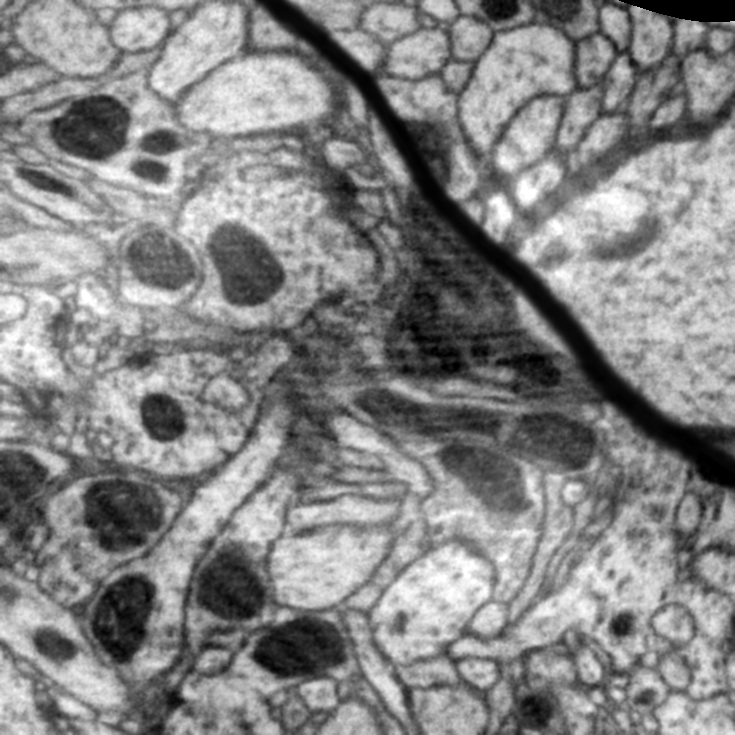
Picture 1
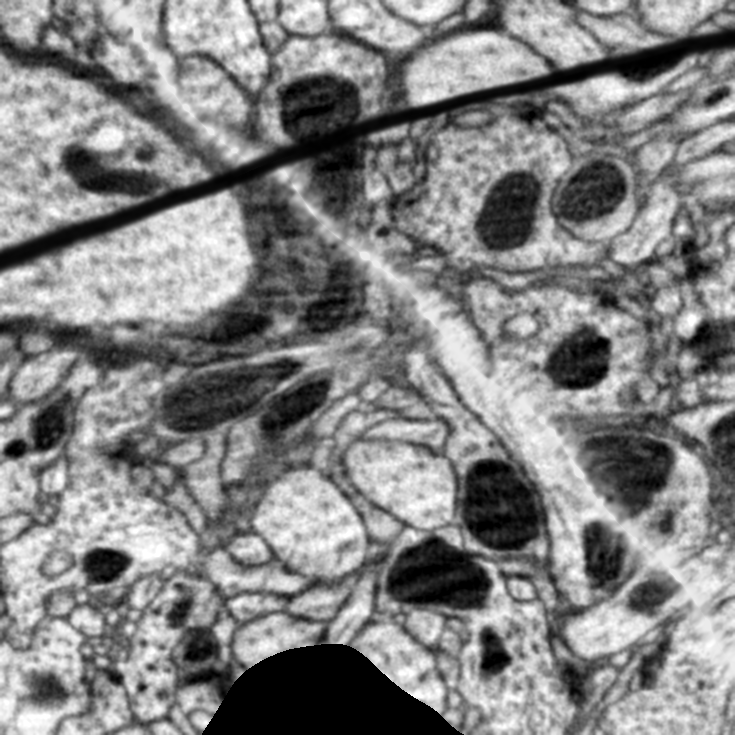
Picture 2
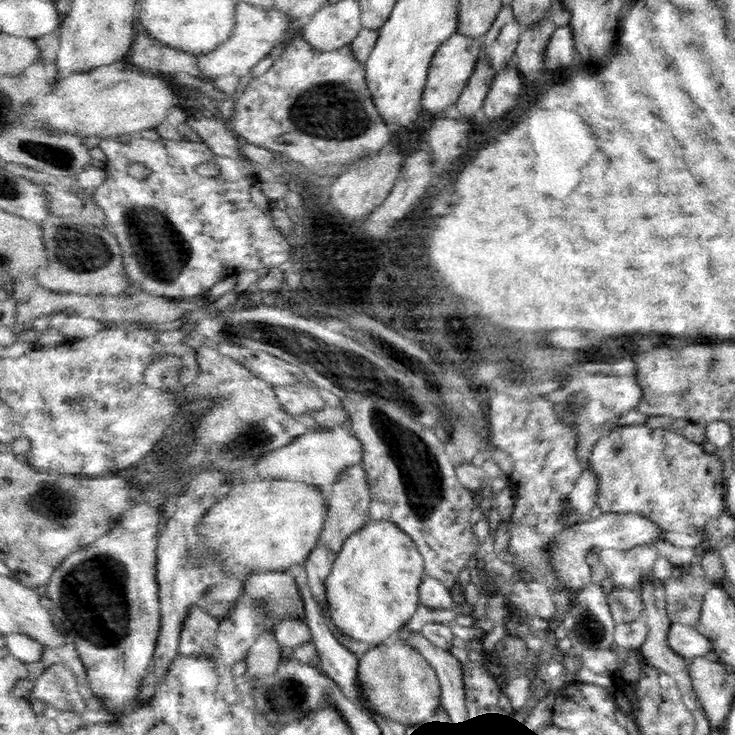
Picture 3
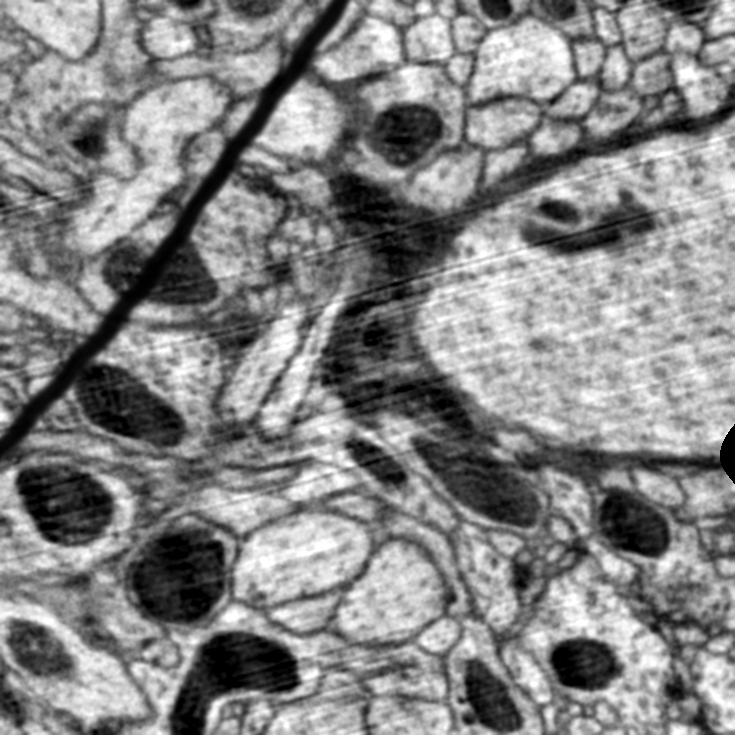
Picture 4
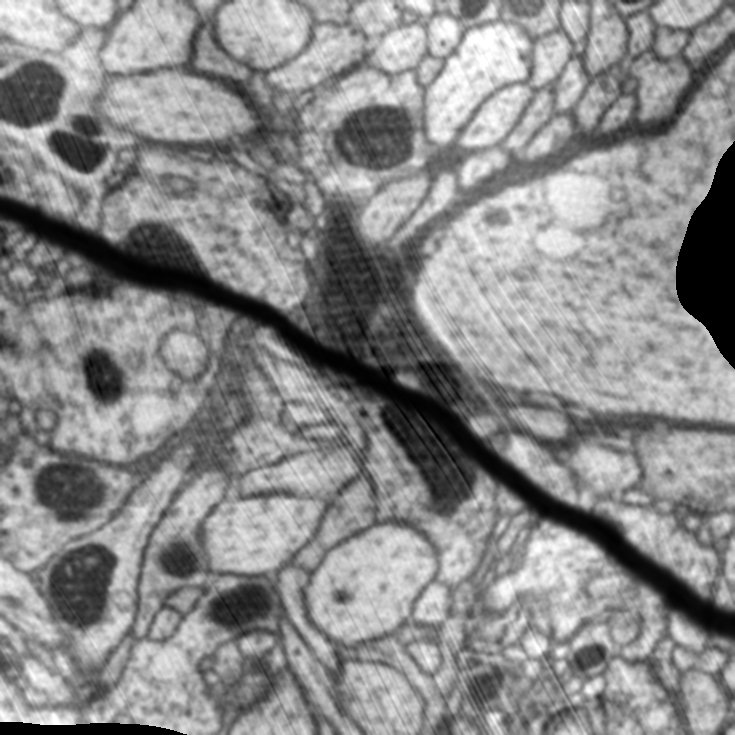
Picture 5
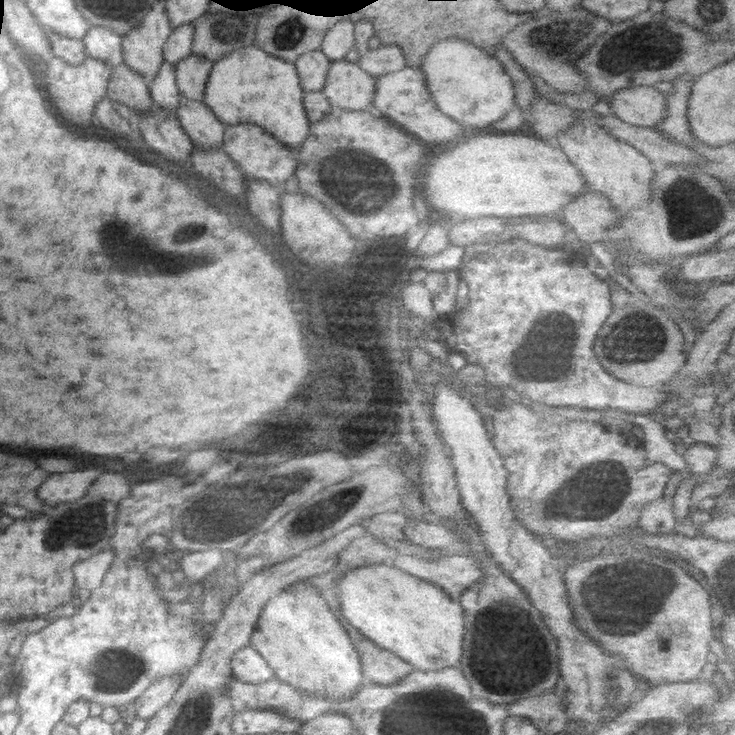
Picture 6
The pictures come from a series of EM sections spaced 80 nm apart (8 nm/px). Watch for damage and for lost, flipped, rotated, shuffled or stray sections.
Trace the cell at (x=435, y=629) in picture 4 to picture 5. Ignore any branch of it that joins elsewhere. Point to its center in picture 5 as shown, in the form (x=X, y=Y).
(x=434, y=608)

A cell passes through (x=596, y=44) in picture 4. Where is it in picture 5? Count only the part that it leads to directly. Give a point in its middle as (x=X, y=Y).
(x=551, y=54)

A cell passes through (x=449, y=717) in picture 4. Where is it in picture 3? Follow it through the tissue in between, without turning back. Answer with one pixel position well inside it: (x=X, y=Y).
(x=399, y=681)

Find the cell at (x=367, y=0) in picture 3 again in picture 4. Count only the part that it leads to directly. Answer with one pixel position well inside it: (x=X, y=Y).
(x=468, y=30)

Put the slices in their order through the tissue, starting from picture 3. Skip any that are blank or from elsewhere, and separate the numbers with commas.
3, 5, 1, 2, 6, 4

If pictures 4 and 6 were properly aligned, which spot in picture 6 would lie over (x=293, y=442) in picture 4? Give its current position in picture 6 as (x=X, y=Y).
(x=420, y=498)

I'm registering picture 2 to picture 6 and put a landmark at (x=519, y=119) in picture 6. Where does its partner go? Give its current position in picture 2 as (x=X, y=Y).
(x=467, y=10)

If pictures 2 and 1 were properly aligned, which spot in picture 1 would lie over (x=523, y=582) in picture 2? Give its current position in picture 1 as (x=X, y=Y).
(x=208, y=651)

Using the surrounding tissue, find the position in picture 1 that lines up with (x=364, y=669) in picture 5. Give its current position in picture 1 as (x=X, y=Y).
(x=424, y=695)

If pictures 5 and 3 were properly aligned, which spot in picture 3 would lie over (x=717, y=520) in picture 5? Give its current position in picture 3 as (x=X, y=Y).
(x=721, y=426)

